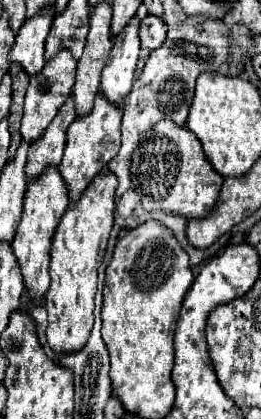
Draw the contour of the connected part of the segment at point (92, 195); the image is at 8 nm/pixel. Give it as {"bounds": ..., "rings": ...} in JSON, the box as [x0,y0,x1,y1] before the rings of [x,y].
{"bounds":[45,173,117,353],"rings":[[[113,173],[99,175],[81,193],[79,201],[67,207],[51,245],[51,287],[45,295],[49,315],[47,343],[55,353],[75,353],[85,347],[93,329],[93,297],[97,289],[97,269],[103,261],[115,213],[117,179]]]}

